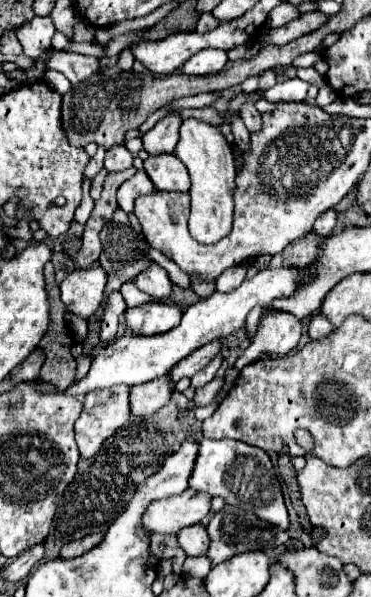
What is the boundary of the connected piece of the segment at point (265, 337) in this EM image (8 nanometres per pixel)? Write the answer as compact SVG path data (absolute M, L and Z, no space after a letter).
M266 310L260 318L258 332L249 347L237 359L234 368L241 371L244 366L267 353L288 354L300 340L302 320L294 314L280 310Z

